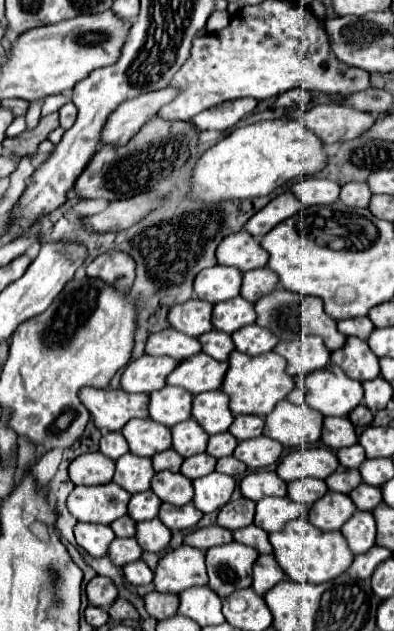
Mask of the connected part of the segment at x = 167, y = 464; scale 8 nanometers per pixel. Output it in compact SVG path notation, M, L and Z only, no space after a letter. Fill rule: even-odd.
M167 449L167 451L161 451L161 453L153 455L153 469L155 471L165 471L167 469L167 471L177 473L181 463L183 463L183 457L173 449Z

